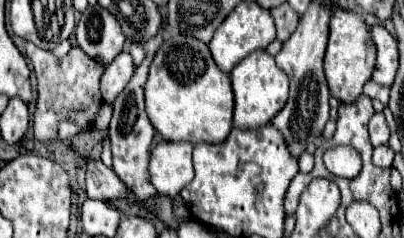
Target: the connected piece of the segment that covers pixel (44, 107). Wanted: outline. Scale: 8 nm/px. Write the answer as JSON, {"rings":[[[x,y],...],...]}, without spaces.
{"rings":[[[27,44],[25,52],[27,52],[29,60],[33,62],[35,76],[37,76],[37,90],[39,90],[37,110],[33,116],[35,138],[43,144],[59,142],[59,124],[63,120],[73,122],[77,128],[81,128],[81,134],[93,130],[97,112],[101,110],[101,104],[103,104],[101,92],[99,92],[99,78],[101,78],[105,66],[97,64],[97,60],[93,60],[91,56],[85,56],[85,52],[81,52],[81,48],[71,48],[71,52],[67,56],[57,60],[61,64],[54,64],[57,66],[57,70],[51,72],[52,55],[50,52],[41,50],[35,44]]]}

